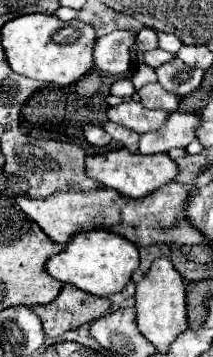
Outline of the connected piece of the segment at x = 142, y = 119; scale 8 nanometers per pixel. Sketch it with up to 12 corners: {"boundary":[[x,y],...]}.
{"boundary":[[128,101],[108,107],[106,117],[138,133],[160,129],[168,115]]}

